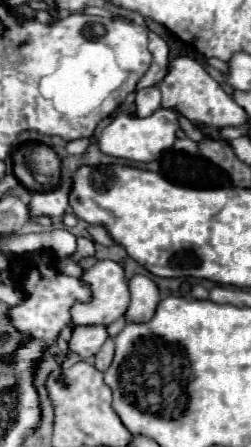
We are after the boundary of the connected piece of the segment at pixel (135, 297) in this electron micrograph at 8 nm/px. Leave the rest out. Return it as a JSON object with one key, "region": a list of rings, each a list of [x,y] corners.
{"region":[[[134,276],[130,280],[130,306],[126,310],[128,322],[146,322],[154,316],[160,302],[160,290],[148,276]]]}

